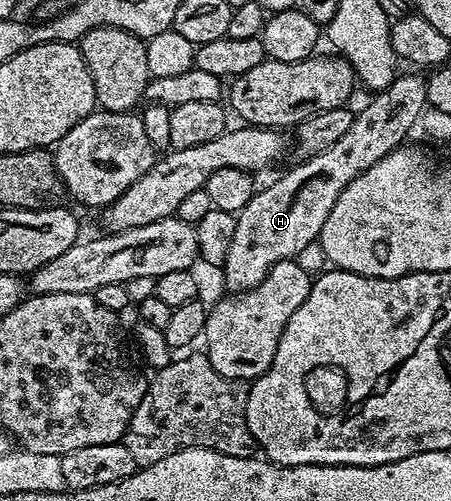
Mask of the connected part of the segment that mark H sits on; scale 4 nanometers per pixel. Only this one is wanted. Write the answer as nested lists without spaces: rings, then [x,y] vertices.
[[[404,74],[397,75],[388,89],[373,95],[366,108],[355,113],[351,127],[340,140],[325,152],[301,161],[266,188],[255,191],[252,200],[238,212],[236,233],[222,265],[229,291],[250,290],[276,263],[296,258],[308,244],[317,241],[340,192],[360,172],[403,145],[428,106],[427,79]]]

